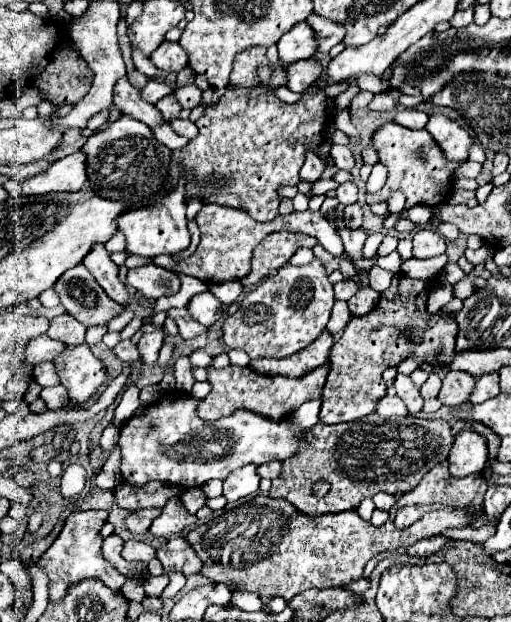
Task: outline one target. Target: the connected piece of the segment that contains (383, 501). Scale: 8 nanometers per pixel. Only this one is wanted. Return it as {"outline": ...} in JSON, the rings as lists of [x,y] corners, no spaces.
{"outline":[[[379,492],[379,494],[373,496],[373,502],[375,502],[375,506],[381,508],[381,510],[391,510],[393,504],[395,504],[395,496],[393,496],[393,494],[383,494],[383,492]]]}

